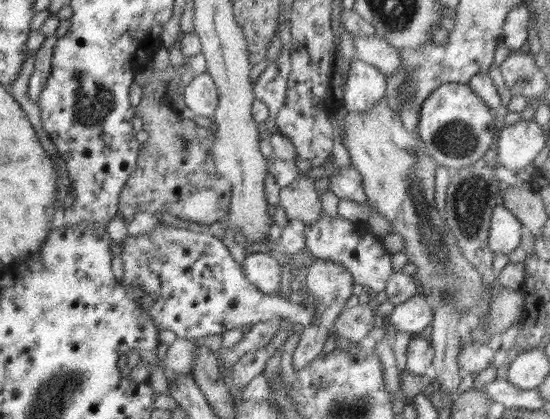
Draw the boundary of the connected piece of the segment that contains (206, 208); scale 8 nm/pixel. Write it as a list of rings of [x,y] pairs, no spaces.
[[[152,81],[144,85],[141,100],[135,106],[135,114],[143,122],[143,129],[148,132],[148,139],[141,144],[137,163],[131,177],[124,184],[119,196],[119,215],[128,224],[136,214],[144,211],[156,215],[167,212],[182,221],[198,223],[201,226],[224,221],[229,214],[232,189],[230,183],[218,172],[213,159],[214,130],[200,127],[195,119],[184,118],[178,122],[178,113],[168,108],[168,103],[160,98],[160,88],[167,88],[168,83]]]

